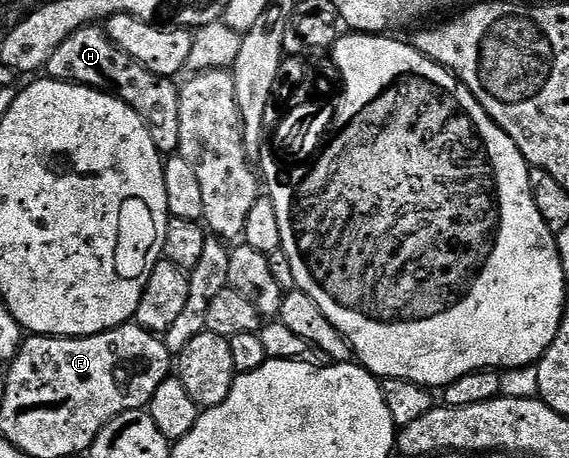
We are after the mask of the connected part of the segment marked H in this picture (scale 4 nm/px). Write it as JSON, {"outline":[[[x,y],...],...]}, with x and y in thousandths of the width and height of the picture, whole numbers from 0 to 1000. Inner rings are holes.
{"outline":[[[148,59],[104,94],[77,157],[97,177],[125,177],[156,194],[202,199],[216,225],[230,231],[255,264],[286,338],[311,334],[315,321],[315,186],[306,170],[281,168],[251,146],[192,83],[178,59]]]}

